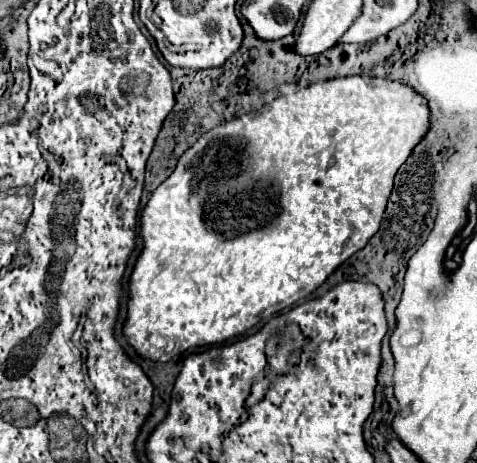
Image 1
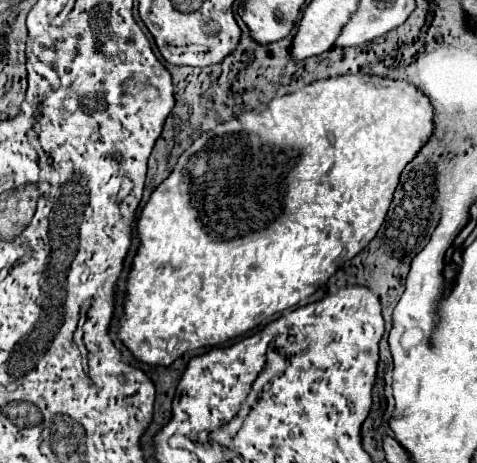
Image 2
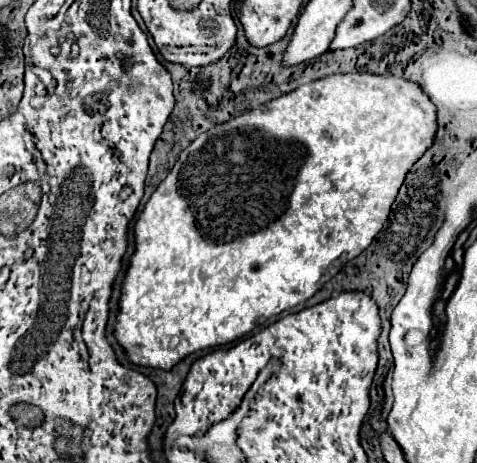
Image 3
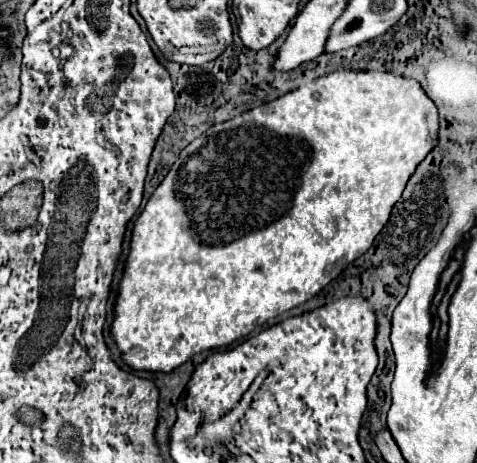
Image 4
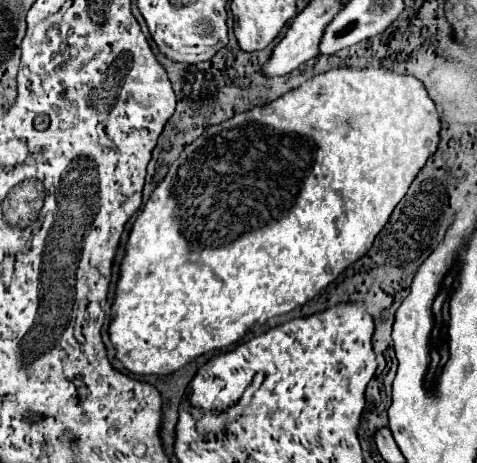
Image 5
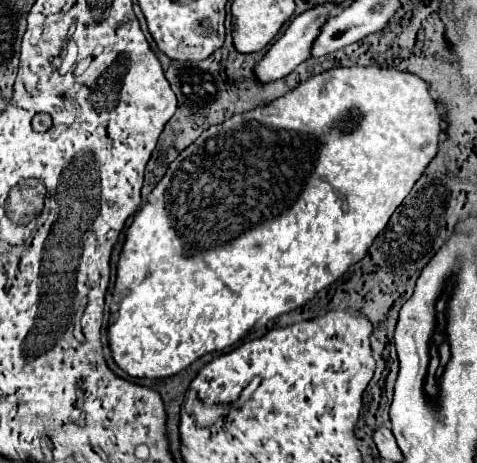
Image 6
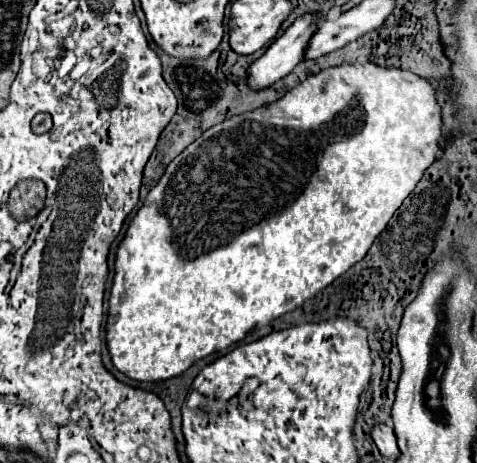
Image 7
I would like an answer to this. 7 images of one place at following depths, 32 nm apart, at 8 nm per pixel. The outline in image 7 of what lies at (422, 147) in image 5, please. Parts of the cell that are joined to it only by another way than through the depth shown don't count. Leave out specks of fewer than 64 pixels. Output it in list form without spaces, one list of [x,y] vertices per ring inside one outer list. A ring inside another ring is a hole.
[[[342,64],[322,70],[320,74],[308,76],[304,82],[288,90],[280,100],[262,106],[258,110],[234,116],[202,132],[182,154],[178,154],[168,166],[162,178],[150,188],[144,204],[134,214],[124,240],[116,250],[114,280],[108,300],[108,320],[106,320],[106,344],[112,364],[118,372],[126,374],[130,380],[138,382],[158,382],[180,376],[196,360],[206,358],[214,352],[222,352],[232,344],[244,340],[246,332],[256,326],[264,326],[270,320],[302,306],[308,298],[316,296],[322,288],[332,284],[342,276],[352,264],[360,262],[368,252],[380,230],[386,228],[388,220],[400,208],[404,198],[414,190],[424,172],[438,158],[440,140],[440,106],[434,96],[434,86],[430,80],[394,66],[378,64]]]

